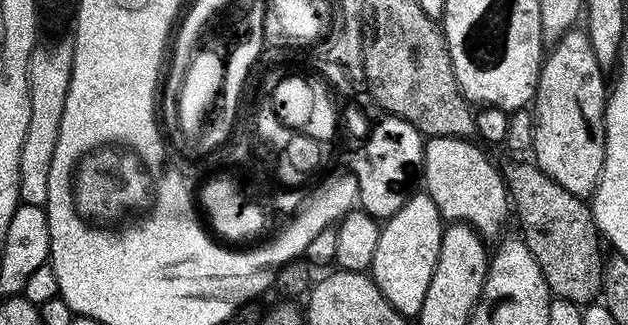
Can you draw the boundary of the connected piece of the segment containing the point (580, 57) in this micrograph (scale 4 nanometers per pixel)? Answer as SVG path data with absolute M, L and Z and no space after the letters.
M571 28L549 47L542 59L542 71L538 73L538 87L534 93L532 110L534 116L533 161L560 187L586 200L594 193L602 175L606 159L606 99L608 82L602 79L604 69L596 60L590 37L585 29Z

